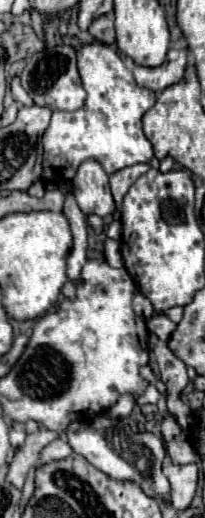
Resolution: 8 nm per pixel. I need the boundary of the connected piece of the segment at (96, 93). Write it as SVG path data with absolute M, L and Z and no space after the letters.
M88 44L78 50L78 70L84 84L84 90L88 92L86 104L76 112L52 112L52 120L48 130L42 136L44 146L44 172L42 180L46 184L62 184L64 180L72 180L78 166L86 160L96 160L102 164L106 174L114 174L120 168L138 164L138 162L150 162L152 160L152 146L146 140L142 132L142 116L150 106L156 102L156 94L148 88L140 88L134 82L132 72L126 70L122 58L118 52L106 44Z

